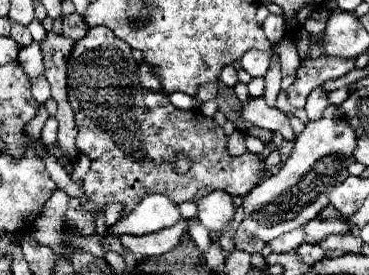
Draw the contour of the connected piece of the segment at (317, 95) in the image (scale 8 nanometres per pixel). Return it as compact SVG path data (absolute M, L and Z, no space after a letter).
M314 89L312 93L310 93L310 97L308 97L308 101L306 101L306 115L308 115L308 119L320 119L322 117L322 111L326 109L330 105L330 101L328 101L328 97L326 97L326 91L324 89Z

